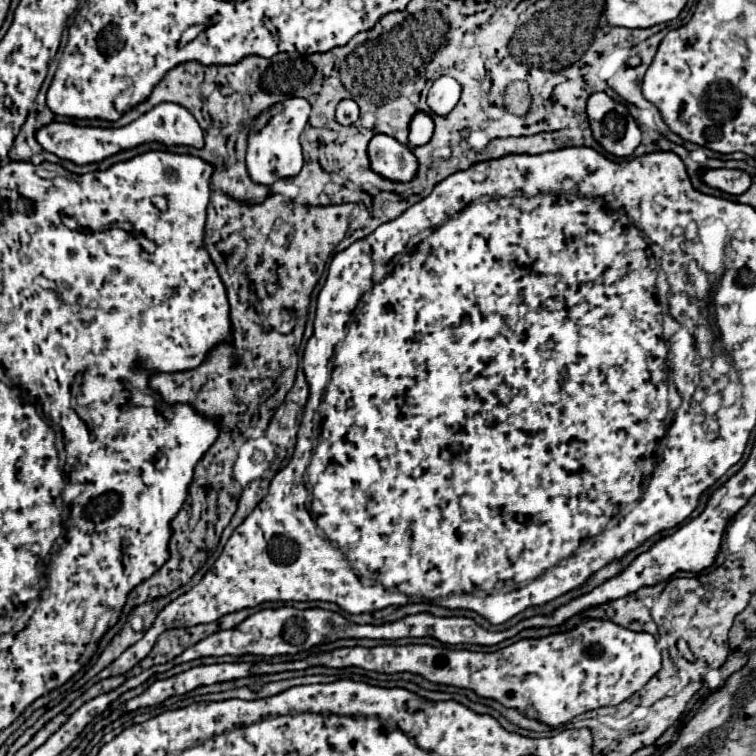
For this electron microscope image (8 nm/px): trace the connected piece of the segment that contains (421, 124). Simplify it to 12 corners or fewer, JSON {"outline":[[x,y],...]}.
{"outline":[[417,112],[409,124],[411,148],[427,144],[433,120]]}

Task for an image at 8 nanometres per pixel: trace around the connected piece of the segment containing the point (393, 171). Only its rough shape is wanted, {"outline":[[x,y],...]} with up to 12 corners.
{"outline":[[387,134],[367,144],[371,170],[391,182],[417,174],[411,148]]}

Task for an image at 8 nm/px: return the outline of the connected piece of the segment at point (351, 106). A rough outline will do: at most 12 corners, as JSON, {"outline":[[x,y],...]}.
{"outline":[[341,100],[337,122],[349,126],[359,118],[359,106],[353,100]]}

